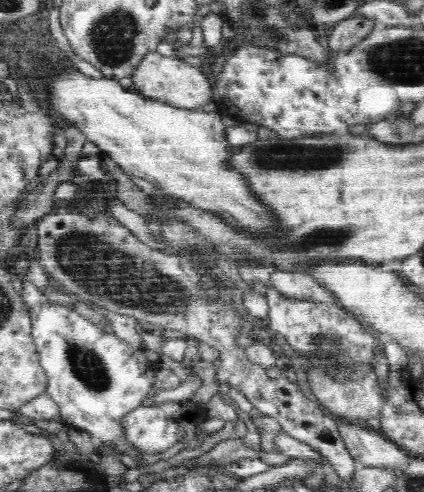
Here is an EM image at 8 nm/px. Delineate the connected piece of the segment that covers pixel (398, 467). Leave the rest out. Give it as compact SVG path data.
M338 422L337 430L357 464L388 470L395 468L397 475L408 466L408 454L380 431L362 428L352 422Z

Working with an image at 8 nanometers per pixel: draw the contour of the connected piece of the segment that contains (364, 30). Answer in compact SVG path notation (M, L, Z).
M362 15L341 20L331 27L332 32L328 38L328 48L332 52L346 51L356 46L363 38L366 38L374 28L374 20L366 20Z

